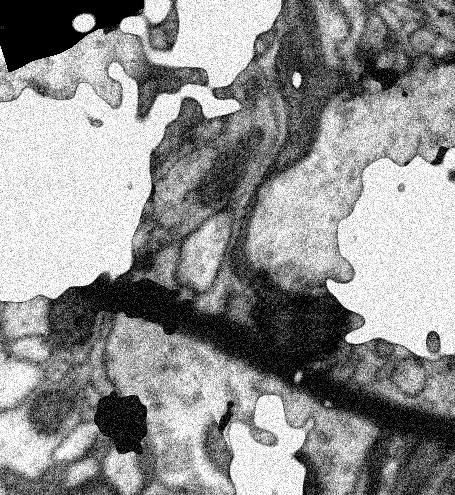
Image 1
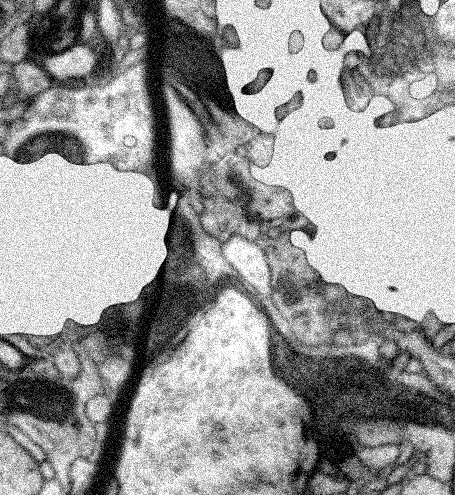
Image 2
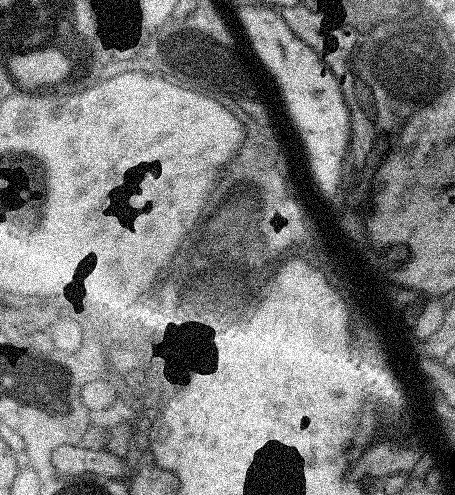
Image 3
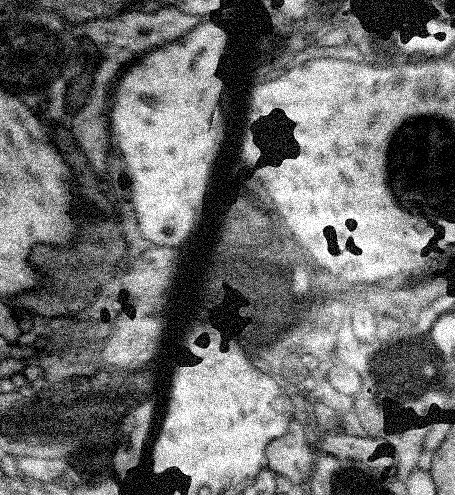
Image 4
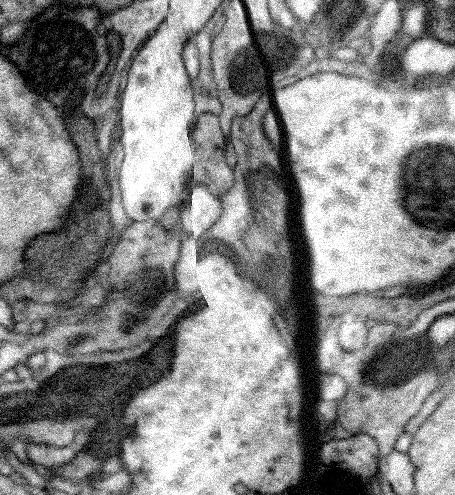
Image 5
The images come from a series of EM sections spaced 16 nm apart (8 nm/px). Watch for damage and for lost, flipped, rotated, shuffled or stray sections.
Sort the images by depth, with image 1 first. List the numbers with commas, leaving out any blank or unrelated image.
1, 5, 2, 4, 3

